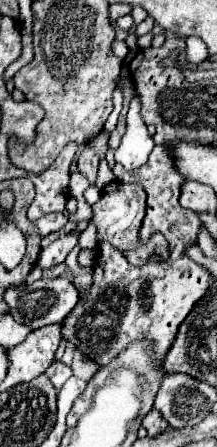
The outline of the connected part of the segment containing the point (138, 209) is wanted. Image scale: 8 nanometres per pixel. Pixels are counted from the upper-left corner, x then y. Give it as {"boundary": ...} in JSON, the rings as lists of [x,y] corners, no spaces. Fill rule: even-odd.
{"boundary":[[[110,182],[106,188],[102,188],[100,202],[92,208],[94,210],[94,224],[98,228],[98,238],[108,240],[112,246],[116,246],[130,264],[142,266],[150,260],[150,256],[162,256],[162,236],[152,234],[150,240],[140,240],[140,226],[146,214],[146,192],[138,184],[124,184],[124,182]]]}

